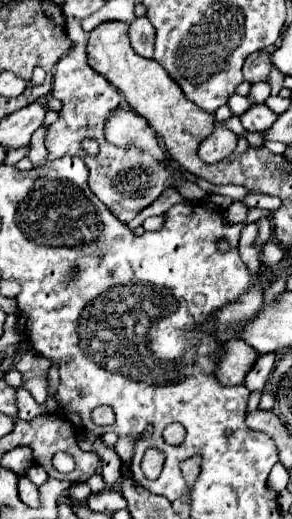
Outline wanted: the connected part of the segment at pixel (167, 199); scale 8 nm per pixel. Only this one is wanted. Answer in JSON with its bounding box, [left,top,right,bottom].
[128,188,184,230]

